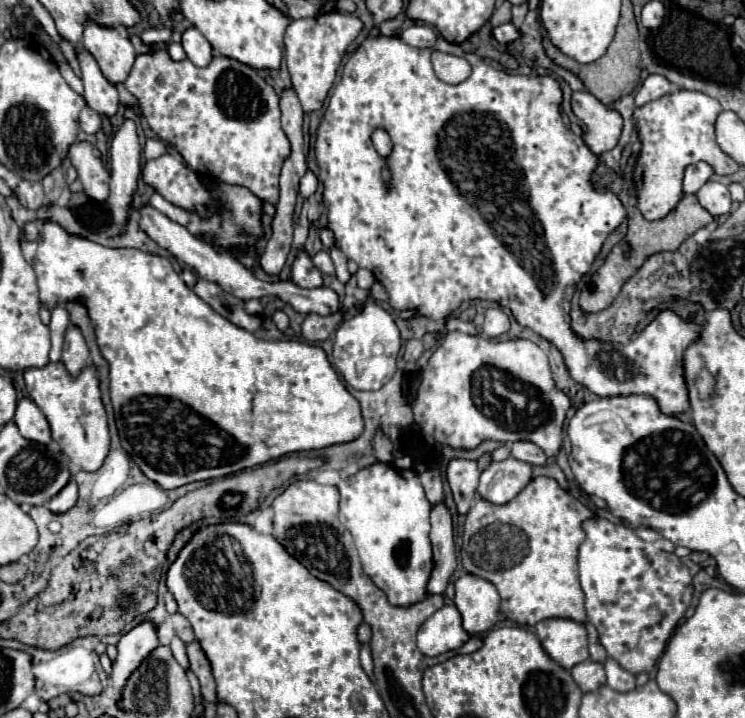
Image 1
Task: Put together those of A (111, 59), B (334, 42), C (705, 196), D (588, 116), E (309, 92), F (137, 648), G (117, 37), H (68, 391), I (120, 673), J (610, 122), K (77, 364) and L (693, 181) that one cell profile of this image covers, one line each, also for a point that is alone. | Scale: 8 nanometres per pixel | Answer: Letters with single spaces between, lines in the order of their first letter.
A G
B E
C
D J
F I
H
K
L

